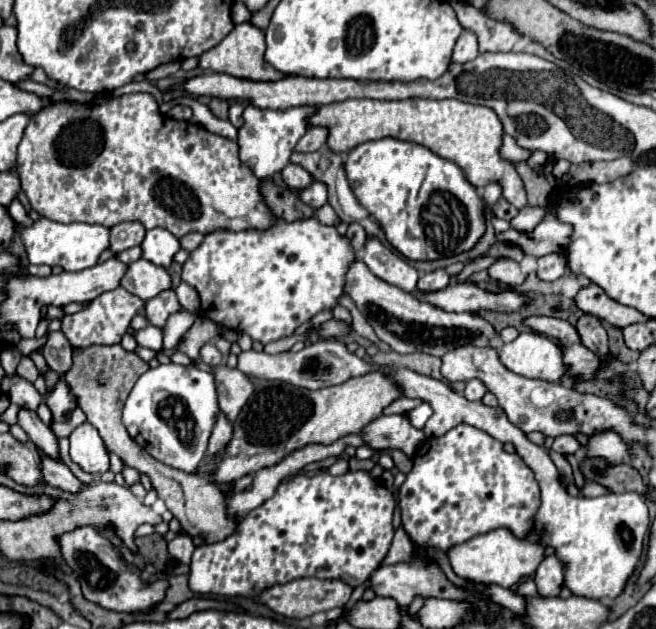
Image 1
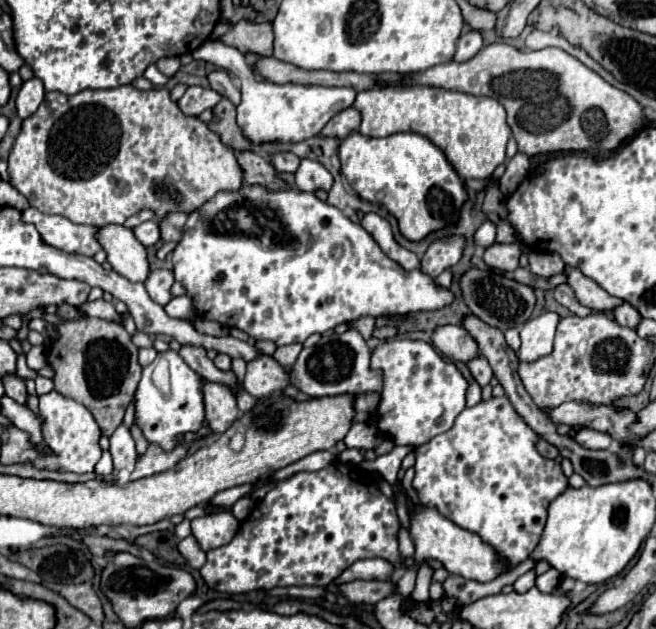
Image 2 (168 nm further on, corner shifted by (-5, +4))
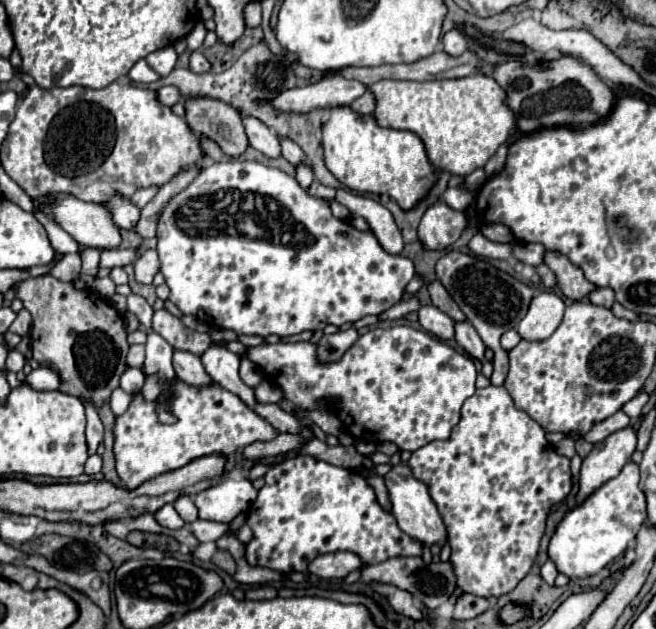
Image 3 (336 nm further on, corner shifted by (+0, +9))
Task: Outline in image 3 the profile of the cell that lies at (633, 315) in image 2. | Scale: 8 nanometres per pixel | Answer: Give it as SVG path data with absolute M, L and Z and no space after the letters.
M596 289L596 291L592 291L592 293L588 295L588 299L590 299L594 305L602 305L602 307L608 307L608 309L612 309L612 305L616 303L612 289Z

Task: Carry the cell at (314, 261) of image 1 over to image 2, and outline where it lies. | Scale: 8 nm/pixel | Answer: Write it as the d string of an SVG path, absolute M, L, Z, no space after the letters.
M243 182L235 192L219 192L197 210L189 212L183 236L173 254L175 280L183 284L185 296L205 320L239 328L255 340L273 340L277 346L305 342L315 332L333 330L361 316L409 314L439 310L453 302L447 288L439 288L419 268L407 272L385 256L373 236L351 222L341 210L319 200L313 192L299 188L269 190Z

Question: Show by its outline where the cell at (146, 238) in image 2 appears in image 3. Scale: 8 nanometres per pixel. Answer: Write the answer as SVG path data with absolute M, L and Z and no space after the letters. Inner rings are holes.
M114 195L112 199L106 205L106 209L112 213L114 223L120 229L132 231L132 227L136 227L136 219L140 219L140 209L136 205L132 205L128 199L122 199L120 195ZM112 199L116 199L116 201L112 201Z

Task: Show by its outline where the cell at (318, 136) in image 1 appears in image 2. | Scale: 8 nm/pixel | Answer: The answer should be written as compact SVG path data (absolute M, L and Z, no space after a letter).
M347 108L329 120L329 124L321 130L321 136L343 138L343 136L349 136L351 132L355 132L359 128L359 124L361 124L361 112L355 108Z

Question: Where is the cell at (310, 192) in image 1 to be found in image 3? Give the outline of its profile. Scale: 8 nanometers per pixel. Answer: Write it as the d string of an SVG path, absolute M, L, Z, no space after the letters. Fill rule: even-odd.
M282 139L282 157L284 157L286 161L290 161L294 167L306 163L304 151L302 151L294 141L290 141L290 139ZM286 145L288 145L288 147L286 147Z

